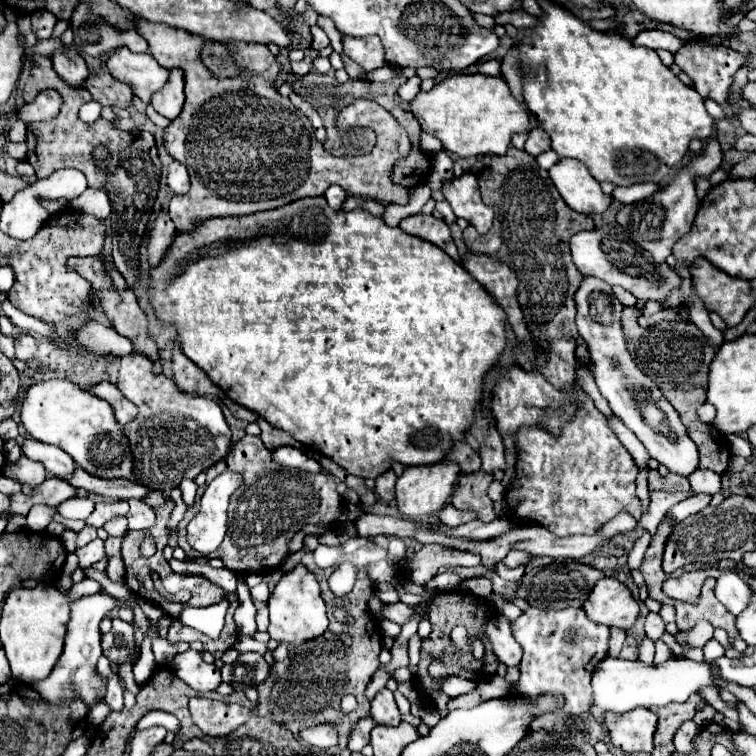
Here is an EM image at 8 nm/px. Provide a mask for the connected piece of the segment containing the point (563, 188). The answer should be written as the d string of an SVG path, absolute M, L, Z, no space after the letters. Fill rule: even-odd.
M561 158L551 170L549 176L563 196L565 204L581 214L603 214L613 204L613 196L603 194L599 182L589 174L585 164L579 160Z

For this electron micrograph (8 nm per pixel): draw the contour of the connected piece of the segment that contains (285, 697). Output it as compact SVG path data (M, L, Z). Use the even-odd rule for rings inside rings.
M315 564L307 566L311 572L315 572L319 584L321 584L321 596L327 604L327 616L331 620L327 632L313 640L305 642L301 646L293 644L279 644L279 648L273 652L277 664L273 666L273 674L265 684L257 686L259 692L259 706L257 714L275 720L289 728L297 738L303 728L311 728L323 722L329 722L339 732L339 752L347 748L347 740L351 730L357 726L357 722L365 716L369 716L369 700L365 698L365 688L373 676L373 672L381 666L379 664L379 652L381 652L381 634L377 622L371 618L367 608L367 598L373 594L373 582L367 578L367 572L361 570L355 580L355 588L349 592L349 596L335 598L333 592L329 592L327 578L331 576L331 570L319 570ZM337 604L345 604L349 612L355 616L353 626L343 626L333 618L333 608ZM337 632L347 632L353 638L353 644L345 650L343 644L337 640ZM353 694L359 702L359 708L351 712L349 716L341 714L341 698Z

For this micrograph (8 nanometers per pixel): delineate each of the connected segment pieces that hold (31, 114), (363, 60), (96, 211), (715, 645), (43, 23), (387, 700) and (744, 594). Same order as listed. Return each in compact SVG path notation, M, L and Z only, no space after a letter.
M43 90L35 98L35 102L25 104L15 115L25 122L31 122L31 120L47 122L47 120L53 120L53 116L59 114L59 108L61 108L59 92L57 90Z
M343 36L343 48L345 54L355 60L365 72L385 66L385 50L379 36L369 36L369 42L365 38Z
M87 188L83 194L72 200L69 206L80 213L93 214L101 220L111 216L111 204L103 189Z
M712 638L703 647L703 652L704 652L705 661L711 662L721 656L724 656L725 649L719 642L717 642L714 638Z
M41 10L41 12L31 14L31 24L33 24L33 32L37 34L37 38L45 40L45 38L51 38L53 26L57 24L57 18L51 12Z
M387 688L377 692L377 696L371 702L371 718L375 724L383 724L383 726L399 726L401 724L401 712L395 704L393 692L389 692Z
M723 572L717 578L713 592L717 600L735 616L739 616L751 600L751 588L737 576L737 572Z

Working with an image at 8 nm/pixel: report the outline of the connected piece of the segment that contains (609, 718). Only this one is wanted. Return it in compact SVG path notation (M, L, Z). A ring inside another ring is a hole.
M637 708L625 714L607 712L605 726L609 730L613 746L625 754L653 752L653 734L657 726L657 716L647 708Z

